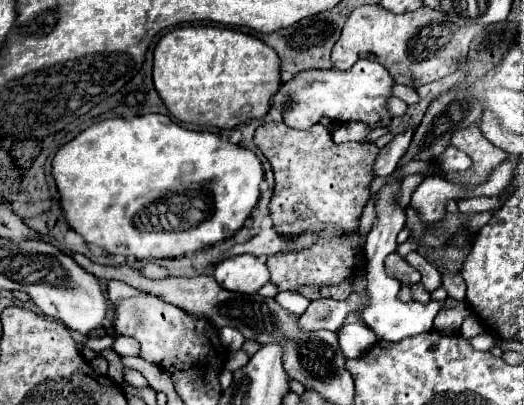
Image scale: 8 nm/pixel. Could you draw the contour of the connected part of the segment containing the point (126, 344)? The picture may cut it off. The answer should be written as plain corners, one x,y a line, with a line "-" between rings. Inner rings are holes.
116,336
114,344
112,344
112,350
120,356
138,356
138,344
136,340
132,338
126,338
126,336

